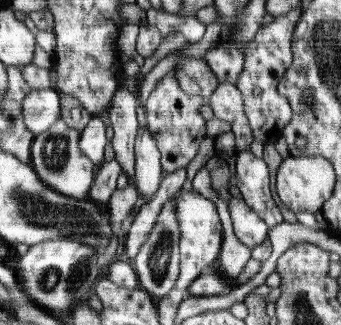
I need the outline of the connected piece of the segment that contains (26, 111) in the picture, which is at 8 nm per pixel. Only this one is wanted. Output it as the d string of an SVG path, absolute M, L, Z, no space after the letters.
M39 89L23 99L23 122L35 136L47 134L53 123L61 119L61 104L57 90Z

